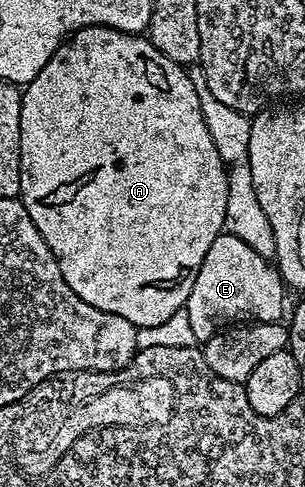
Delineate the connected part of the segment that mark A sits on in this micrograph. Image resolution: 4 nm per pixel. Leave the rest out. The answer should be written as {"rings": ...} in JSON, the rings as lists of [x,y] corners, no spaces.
{"rings":[[[93,26],[80,28],[66,37],[53,58],[45,62],[41,74],[37,74],[37,78],[33,78],[33,82],[22,89],[21,95],[19,196],[25,210],[29,210],[29,218],[33,218],[33,226],[41,230],[41,238],[45,238],[69,290],[73,290],[77,298],[89,302],[89,306],[117,314],[117,318],[133,322],[138,329],[161,326],[161,322],[167,321],[186,305],[189,290],[193,290],[193,282],[197,278],[197,270],[201,270],[201,262],[205,262],[205,254],[209,254],[209,246],[213,246],[215,239],[224,231],[225,206],[229,202],[227,167],[221,162],[221,154],[217,154],[217,146],[213,146],[213,138],[209,138],[190,71],[184,65],[165,58],[165,54],[161,54],[161,50],[157,50],[157,46],[153,46],[146,35]]]}

